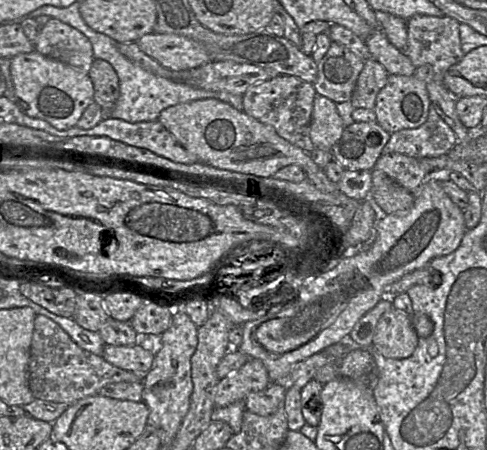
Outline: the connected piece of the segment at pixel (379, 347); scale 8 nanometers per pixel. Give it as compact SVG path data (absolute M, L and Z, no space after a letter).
M392 307L378 320L370 348L385 358L403 359L413 354L418 340L411 316Z

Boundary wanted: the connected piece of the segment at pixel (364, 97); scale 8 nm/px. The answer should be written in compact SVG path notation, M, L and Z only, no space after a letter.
M373 58L364 61L363 68L357 78L350 102L353 108L373 109L376 95L385 85L388 73Z

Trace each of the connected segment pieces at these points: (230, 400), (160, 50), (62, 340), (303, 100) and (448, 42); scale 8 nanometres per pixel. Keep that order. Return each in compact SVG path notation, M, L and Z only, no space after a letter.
M249 359L238 370L219 380L214 388L214 407L242 403L253 392L271 384L267 370L259 359Z
M152 32L136 43L143 53L173 71L189 70L211 62L202 45L184 36Z
M36 315L28 366L28 386L34 399L69 406L98 394L108 384L142 382L142 379L140 374L115 367L101 355L81 349L58 324L43 315Z
M277 75L246 90L242 95L243 112L263 124L272 126L280 137L306 153L311 153L314 145L309 133L316 95L313 84L294 76Z
M416 14L407 19L407 45L404 53L415 67L429 64L433 70L431 81L442 82L444 73L460 61L464 53L459 38L459 22L446 15L431 16Z

